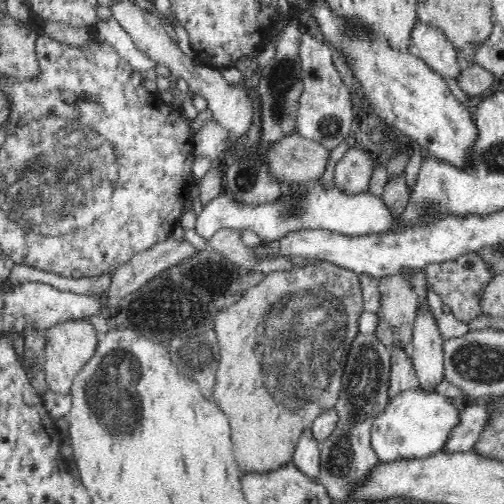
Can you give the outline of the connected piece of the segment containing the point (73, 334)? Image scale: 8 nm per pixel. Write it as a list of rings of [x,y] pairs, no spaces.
[[[89,320],[61,321],[45,332],[45,374],[47,386],[56,395],[68,395],[77,373],[88,363],[97,348],[97,331]]]

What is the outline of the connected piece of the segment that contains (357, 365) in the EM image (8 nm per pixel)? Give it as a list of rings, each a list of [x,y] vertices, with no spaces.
[[[377,332],[357,333],[342,372],[342,389],[335,404],[339,423],[335,431],[320,443],[322,464],[316,479],[327,488],[333,500],[345,501],[345,482],[364,477],[378,462],[371,443],[371,428],[375,418],[384,412],[384,406],[390,398],[388,390],[391,352],[384,342],[380,341]]]

